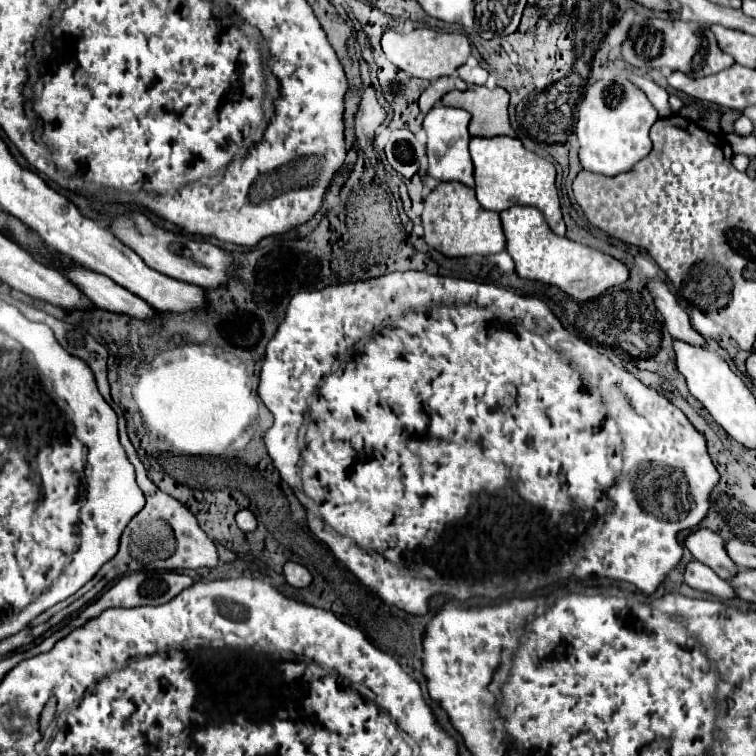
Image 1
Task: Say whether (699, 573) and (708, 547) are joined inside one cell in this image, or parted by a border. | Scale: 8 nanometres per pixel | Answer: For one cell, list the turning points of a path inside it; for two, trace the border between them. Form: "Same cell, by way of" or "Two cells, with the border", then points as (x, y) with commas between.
Two cells, with the border (694, 559), (702, 564), (706, 564), (720, 578), (728, 581)

